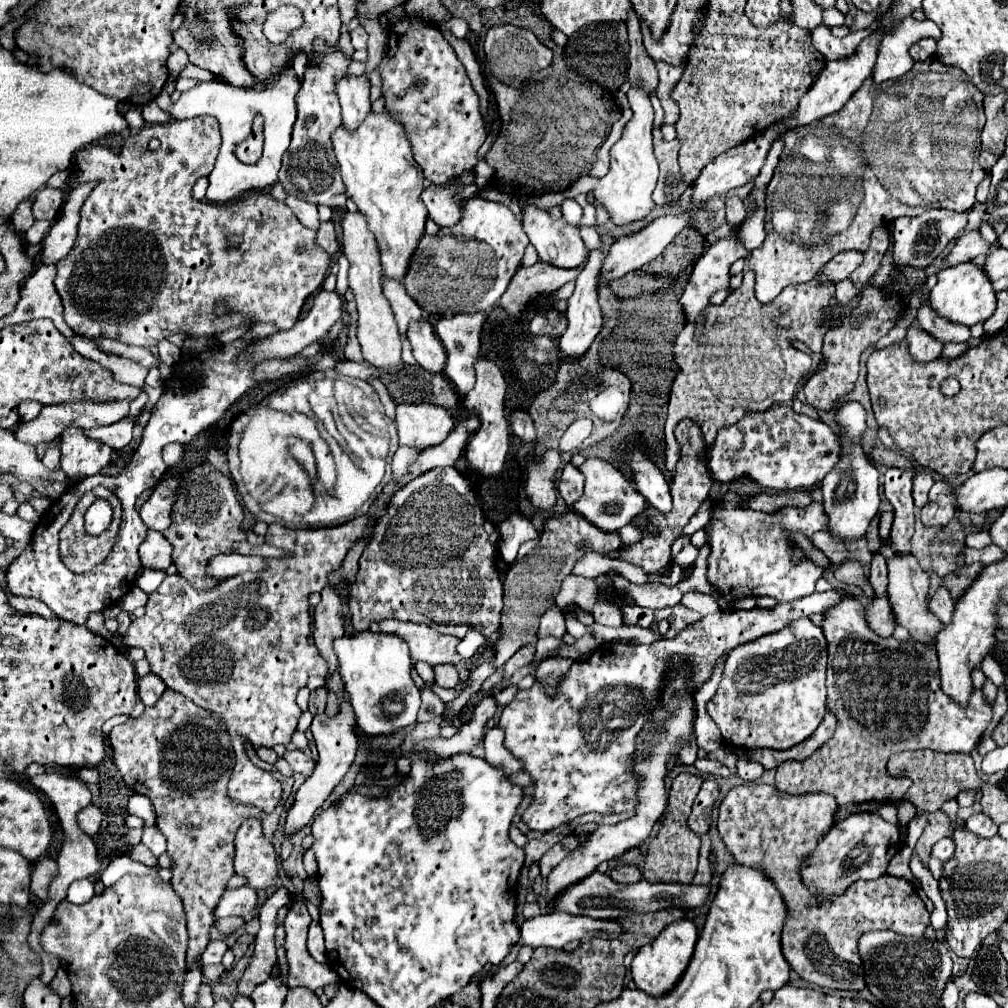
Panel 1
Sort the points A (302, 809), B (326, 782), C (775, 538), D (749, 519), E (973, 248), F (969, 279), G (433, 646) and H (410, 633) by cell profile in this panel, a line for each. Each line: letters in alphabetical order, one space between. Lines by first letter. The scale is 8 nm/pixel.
A B
C D
E
F
G H

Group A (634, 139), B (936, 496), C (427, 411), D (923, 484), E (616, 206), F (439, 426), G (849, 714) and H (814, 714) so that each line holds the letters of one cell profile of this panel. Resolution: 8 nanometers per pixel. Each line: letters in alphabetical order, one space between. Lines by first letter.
A E
B
C F
D
G
H

